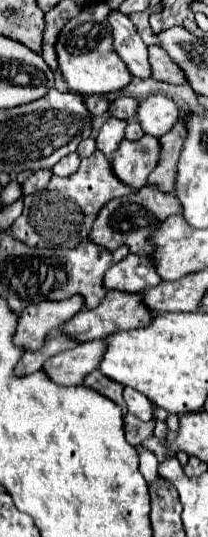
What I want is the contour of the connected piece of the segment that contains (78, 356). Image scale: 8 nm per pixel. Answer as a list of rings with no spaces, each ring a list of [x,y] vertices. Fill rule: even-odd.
[[[88,340],[72,350],[64,350],[46,360],[44,372],[62,386],[78,386],[84,382],[86,374],[96,370],[106,354],[106,340]]]

